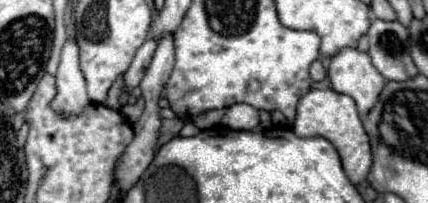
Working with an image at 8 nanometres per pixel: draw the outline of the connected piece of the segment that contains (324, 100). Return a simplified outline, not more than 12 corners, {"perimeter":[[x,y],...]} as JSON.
{"perimeter":[[308,91],[292,131],[336,147],[348,179],[366,179],[370,141],[352,97]]}

